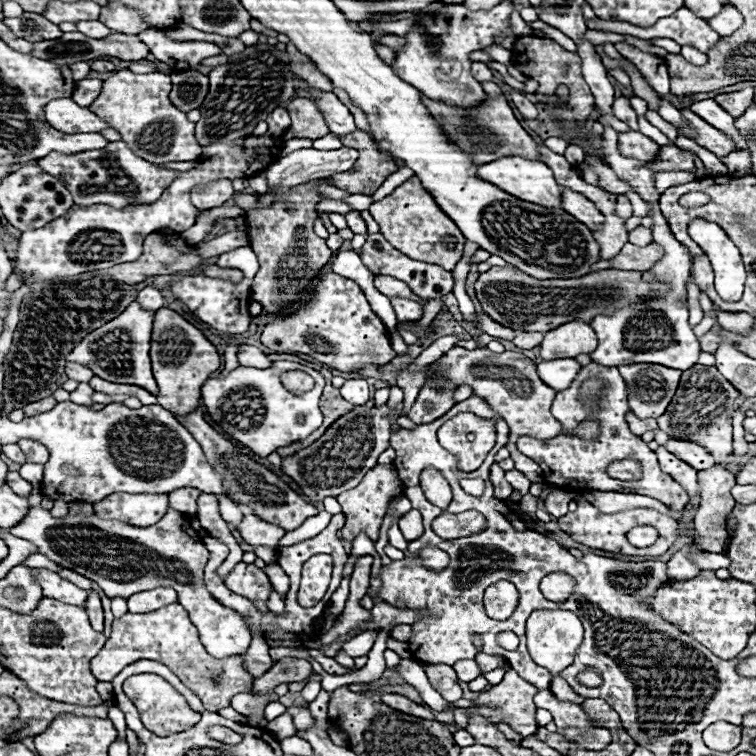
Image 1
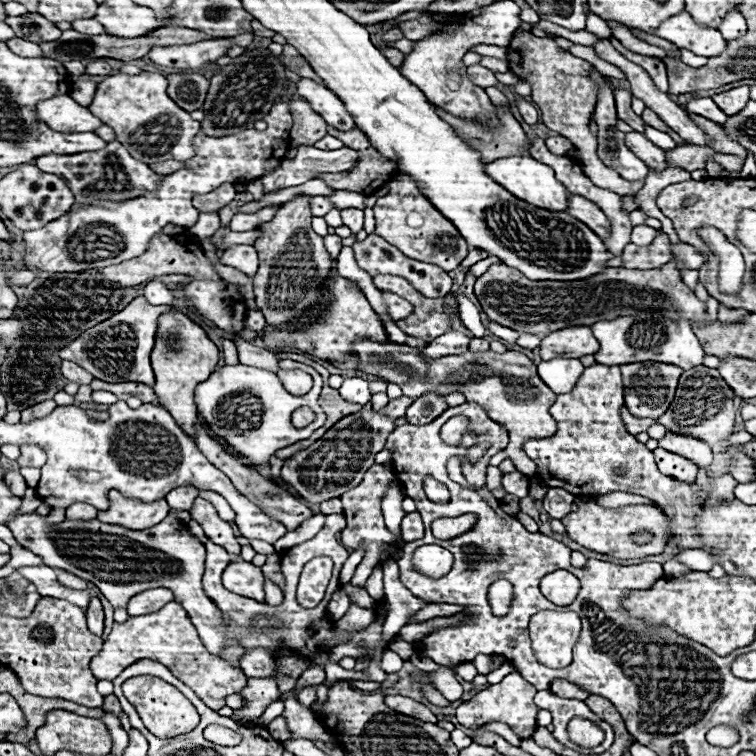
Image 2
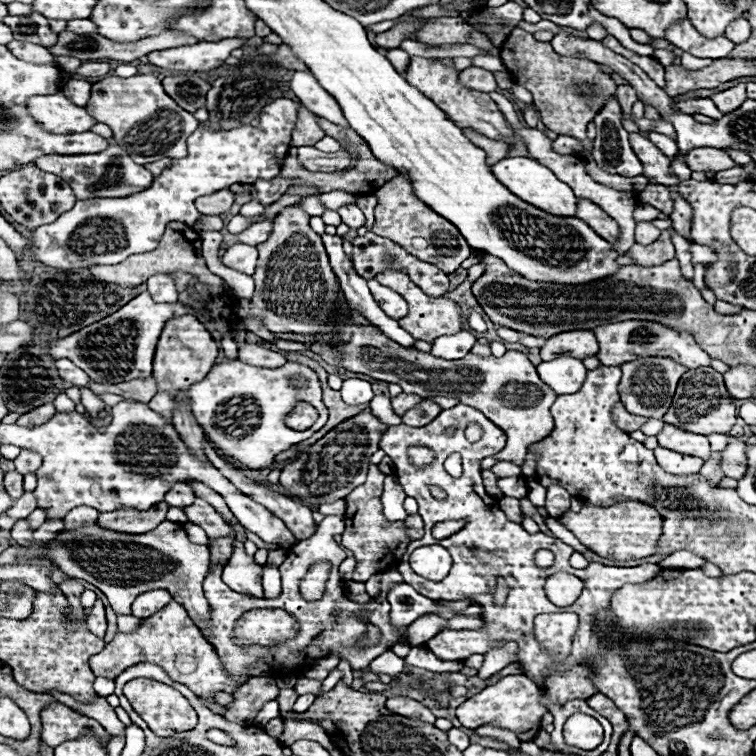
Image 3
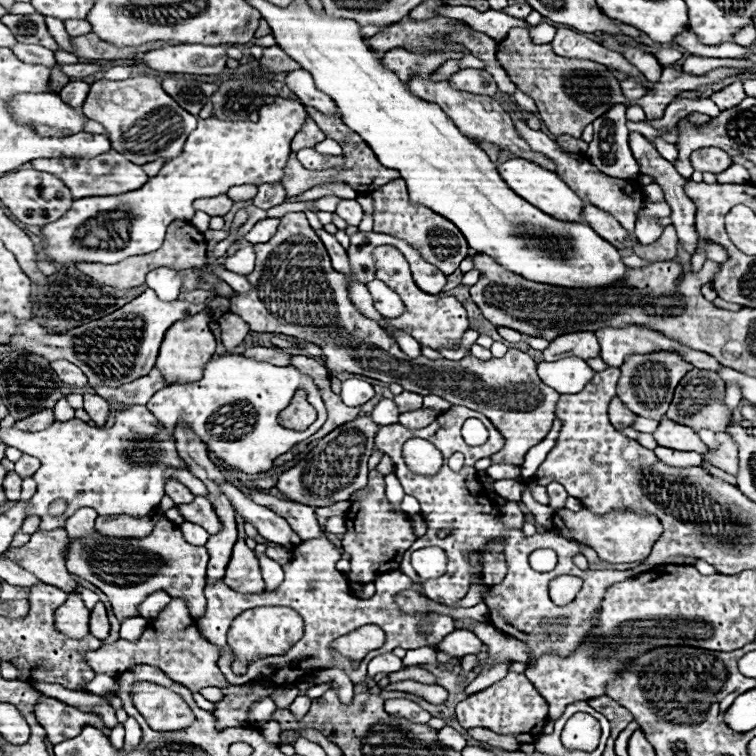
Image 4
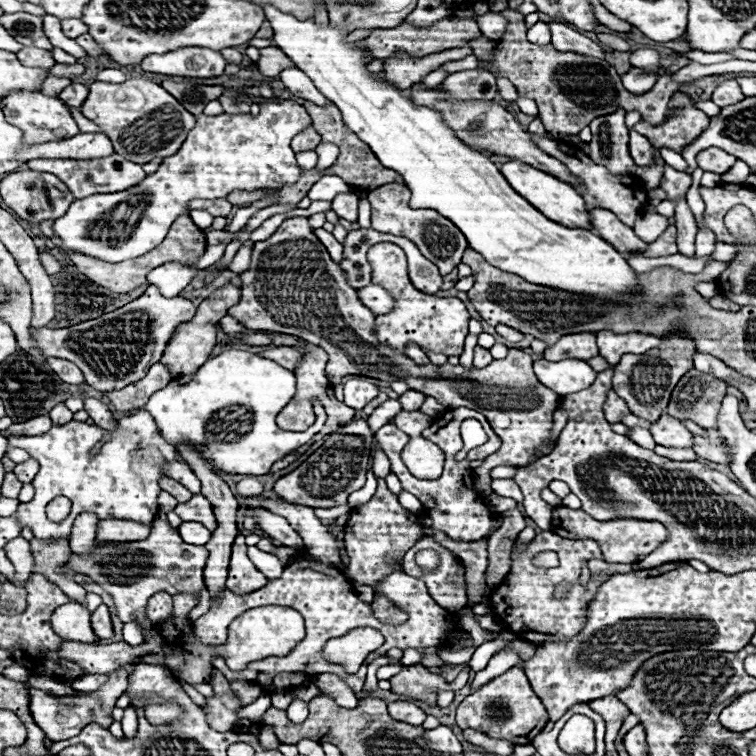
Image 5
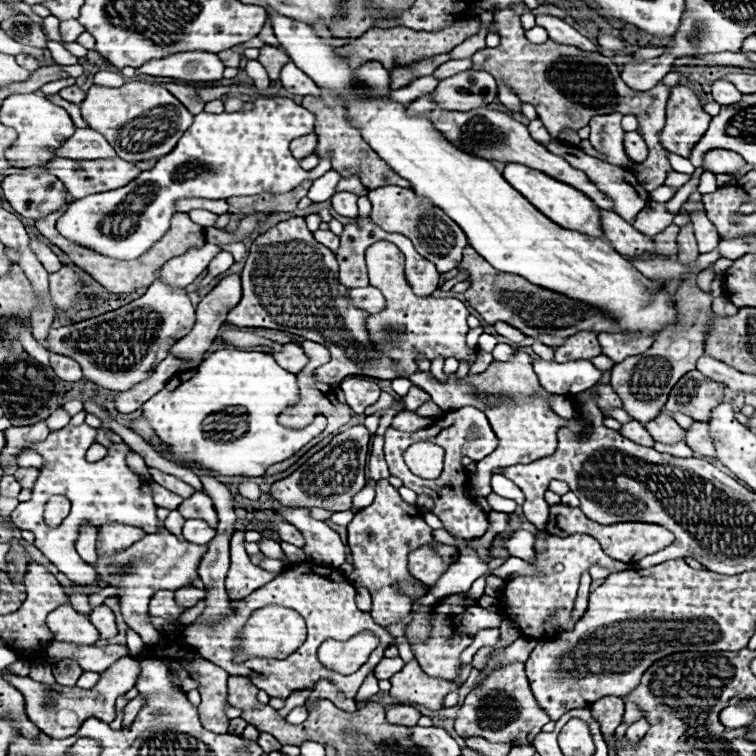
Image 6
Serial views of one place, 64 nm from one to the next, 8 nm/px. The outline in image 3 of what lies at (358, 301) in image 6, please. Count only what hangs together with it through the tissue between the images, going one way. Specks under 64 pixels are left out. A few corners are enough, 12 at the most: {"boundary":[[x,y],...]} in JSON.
{"boundary":[[368,280],[374,300],[394,320],[408,304],[398,292]]}

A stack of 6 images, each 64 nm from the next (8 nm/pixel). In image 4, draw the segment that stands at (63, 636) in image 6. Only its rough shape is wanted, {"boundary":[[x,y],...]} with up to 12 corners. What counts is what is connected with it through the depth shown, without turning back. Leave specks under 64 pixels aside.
{"boundary":[[81,594],[68,600],[54,614],[58,632],[80,640],[88,636],[90,610]]}

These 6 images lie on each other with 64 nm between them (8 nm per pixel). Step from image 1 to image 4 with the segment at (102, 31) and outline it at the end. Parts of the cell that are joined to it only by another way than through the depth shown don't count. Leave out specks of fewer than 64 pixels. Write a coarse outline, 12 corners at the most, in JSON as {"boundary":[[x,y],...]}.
{"boundary":[[66,20],[64,26],[70,36],[92,32],[86,20]]}

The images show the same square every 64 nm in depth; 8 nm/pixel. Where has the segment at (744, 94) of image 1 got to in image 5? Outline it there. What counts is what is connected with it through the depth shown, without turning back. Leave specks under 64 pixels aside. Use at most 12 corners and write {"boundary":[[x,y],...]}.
{"boundary":[[736,80],[718,84],[712,102],[720,108],[744,100]]}

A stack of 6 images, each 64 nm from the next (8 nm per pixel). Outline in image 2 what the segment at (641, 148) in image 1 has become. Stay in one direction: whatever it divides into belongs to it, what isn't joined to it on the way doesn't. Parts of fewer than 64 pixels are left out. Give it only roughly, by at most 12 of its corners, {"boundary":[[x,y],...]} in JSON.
{"boundary":[[640,132],[626,134],[626,146],[654,172],[666,168],[662,148]]}

